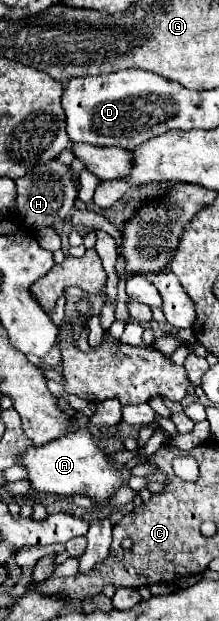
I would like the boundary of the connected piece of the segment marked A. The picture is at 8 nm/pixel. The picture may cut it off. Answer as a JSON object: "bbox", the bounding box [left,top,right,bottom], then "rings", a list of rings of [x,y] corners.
{"bbox":[19,418,129,504],"rings":[[[89,418],[89,424],[77,434],[69,434],[65,438],[53,440],[45,446],[39,448],[29,448],[19,464],[23,464],[29,470],[29,480],[33,482],[33,488],[37,492],[49,492],[49,494],[59,494],[59,496],[75,496],[83,494],[89,496],[95,504],[107,504],[111,496],[127,484],[129,470],[123,466],[115,466],[109,456],[93,442],[91,434],[91,424],[99,424],[93,418]]]}

